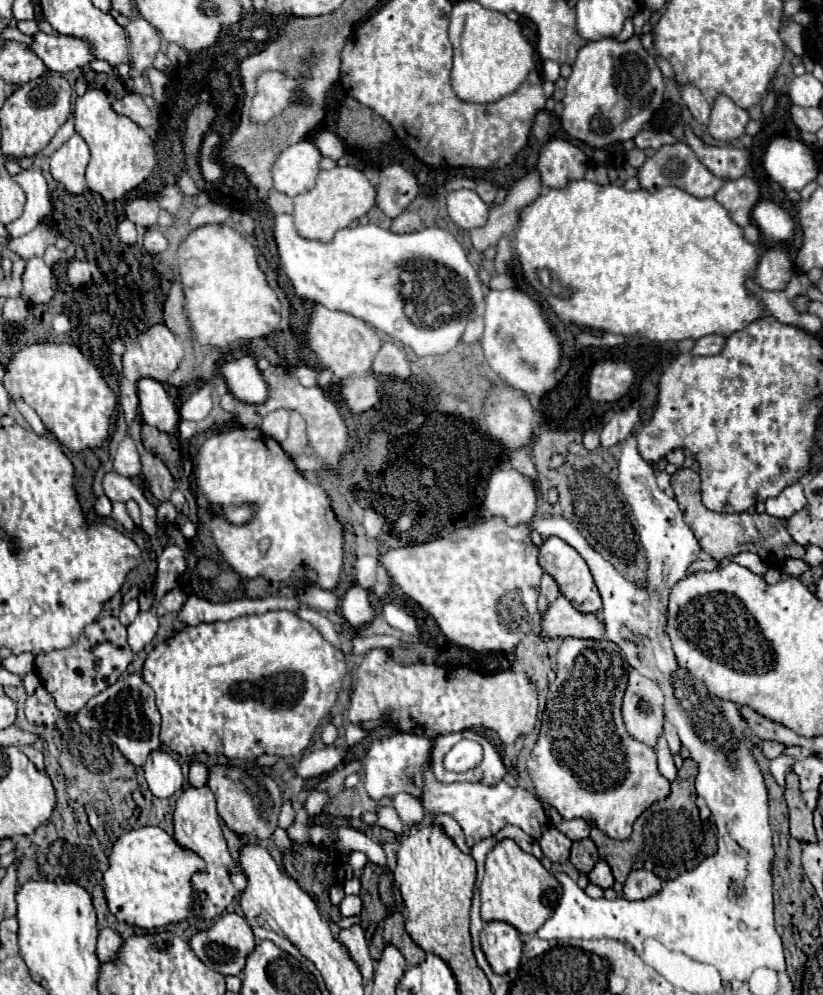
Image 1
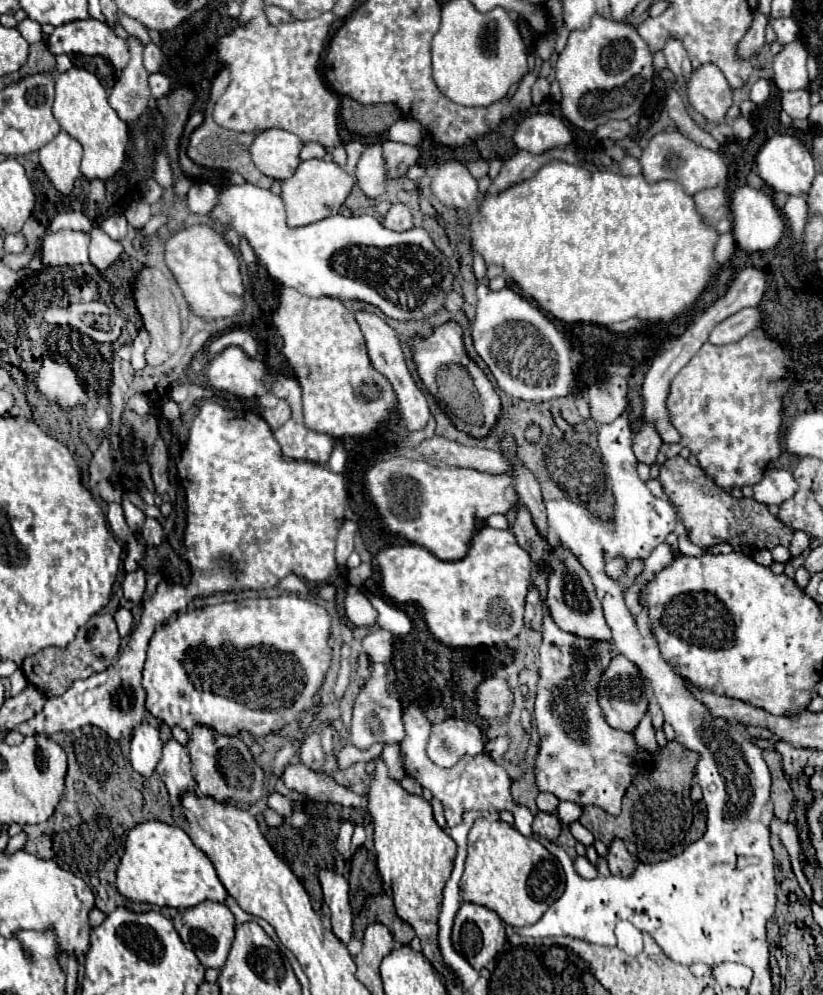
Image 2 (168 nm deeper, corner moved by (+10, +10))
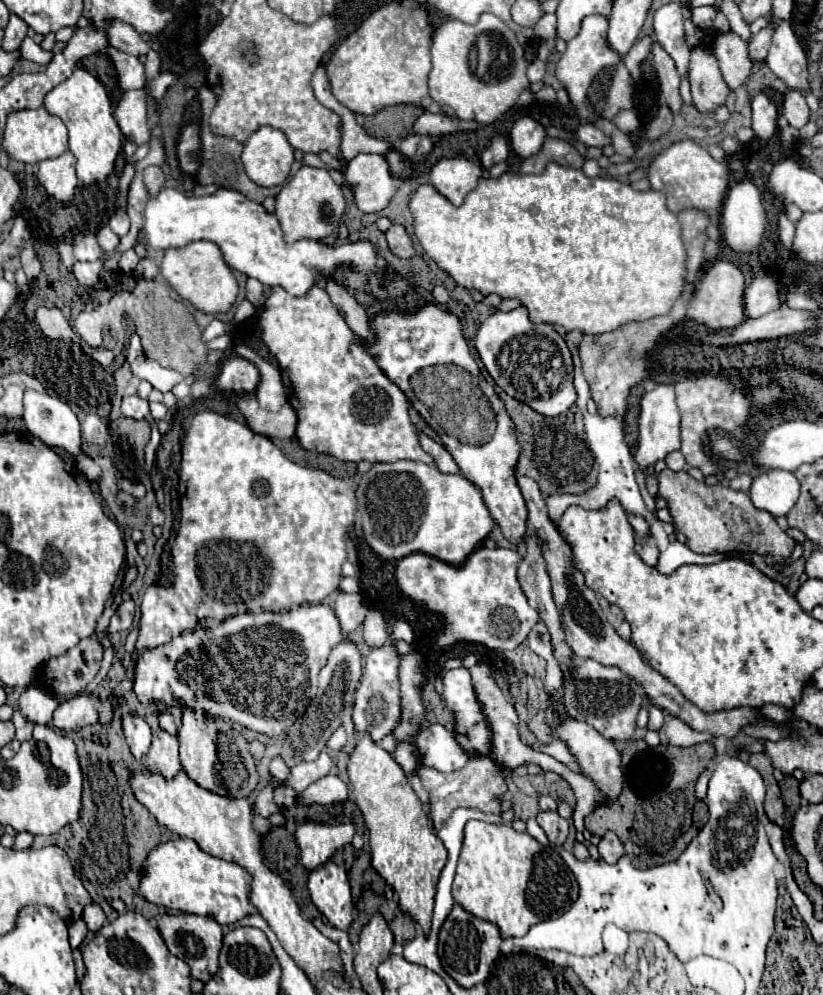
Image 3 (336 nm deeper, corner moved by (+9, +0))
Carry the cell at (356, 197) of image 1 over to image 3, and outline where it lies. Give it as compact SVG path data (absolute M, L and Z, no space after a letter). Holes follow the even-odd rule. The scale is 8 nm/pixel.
M303 165L275 197L275 217L289 243L295 243L299 239L323 241L339 227L343 211L345 197L341 187L331 179L327 169L317 169L309 165Z

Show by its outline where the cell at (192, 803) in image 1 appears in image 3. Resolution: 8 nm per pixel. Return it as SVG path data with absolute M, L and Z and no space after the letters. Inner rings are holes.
M155 729L153 743L147 753L147 765L155 767L155 771L159 771L167 779L175 777L175 771L181 769L177 737L163 729Z

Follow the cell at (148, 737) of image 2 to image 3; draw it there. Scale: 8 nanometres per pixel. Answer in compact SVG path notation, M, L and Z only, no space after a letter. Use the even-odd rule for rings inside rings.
M133 711L121 717L121 725L125 741L131 747L131 753L135 755L135 759L143 759L147 755L147 747L151 747L151 727L141 715Z

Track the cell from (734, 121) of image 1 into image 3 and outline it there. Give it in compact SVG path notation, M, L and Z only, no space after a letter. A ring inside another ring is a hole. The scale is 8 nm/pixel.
M695 47L691 51L689 83L693 103L701 113L711 113L715 107L723 105L731 93L731 89L723 83L715 55L707 47Z

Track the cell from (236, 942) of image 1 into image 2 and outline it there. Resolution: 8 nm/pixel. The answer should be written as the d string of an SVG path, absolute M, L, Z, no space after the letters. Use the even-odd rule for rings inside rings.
M204 901L196 907L180 911L172 921L174 921L174 927L176 927L178 935L182 937L184 945L198 955L198 959L202 961L204 967L222 969L222 965L226 963L226 957L228 957L232 939L234 939L234 929L236 929L236 919L226 905L214 903L214 901Z

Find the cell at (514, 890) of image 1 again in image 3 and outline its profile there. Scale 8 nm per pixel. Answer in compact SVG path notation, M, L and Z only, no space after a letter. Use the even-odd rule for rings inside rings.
M469 821L465 825L465 839L463 849L459 855L457 875L453 881L453 899L471 915L489 921L499 927L501 937L523 937L531 925L541 923L545 919L559 917L569 911L569 907L577 901L579 885L567 863L553 847L539 845L529 833L517 833L511 825L499 823L483 823L483 821Z

